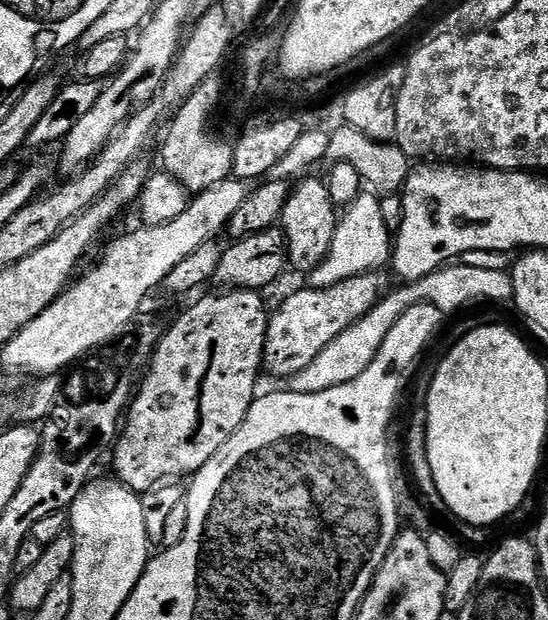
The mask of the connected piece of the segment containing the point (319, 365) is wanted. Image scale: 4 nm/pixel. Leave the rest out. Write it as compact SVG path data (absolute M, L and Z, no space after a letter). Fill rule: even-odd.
M449 263L436 272L426 275L417 281L409 281L397 291L389 291L383 301L376 305L358 323L346 327L334 343L323 348L312 363L307 364L298 375L290 379L290 389L293 393L317 393L330 391L330 387L338 387L342 383L350 383L350 379L358 379L366 367L380 353L382 339L390 335L390 327L406 315L406 311L415 305L433 305L438 307L442 315L456 313L467 307L471 301L512 301L512 275L508 271L482 271L482 267L470 267L463 263Z

